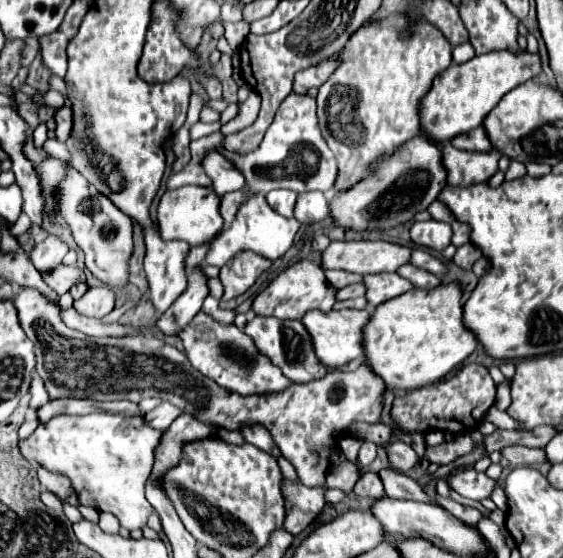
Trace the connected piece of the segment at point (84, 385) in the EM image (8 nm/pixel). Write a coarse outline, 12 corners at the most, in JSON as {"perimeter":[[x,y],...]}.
{"perimeter":[[20,289],[50,399],[160,397],[212,427],[264,425],[308,487],[338,437],[380,423],[366,363],[242,397],[154,335],[88,337]]}

